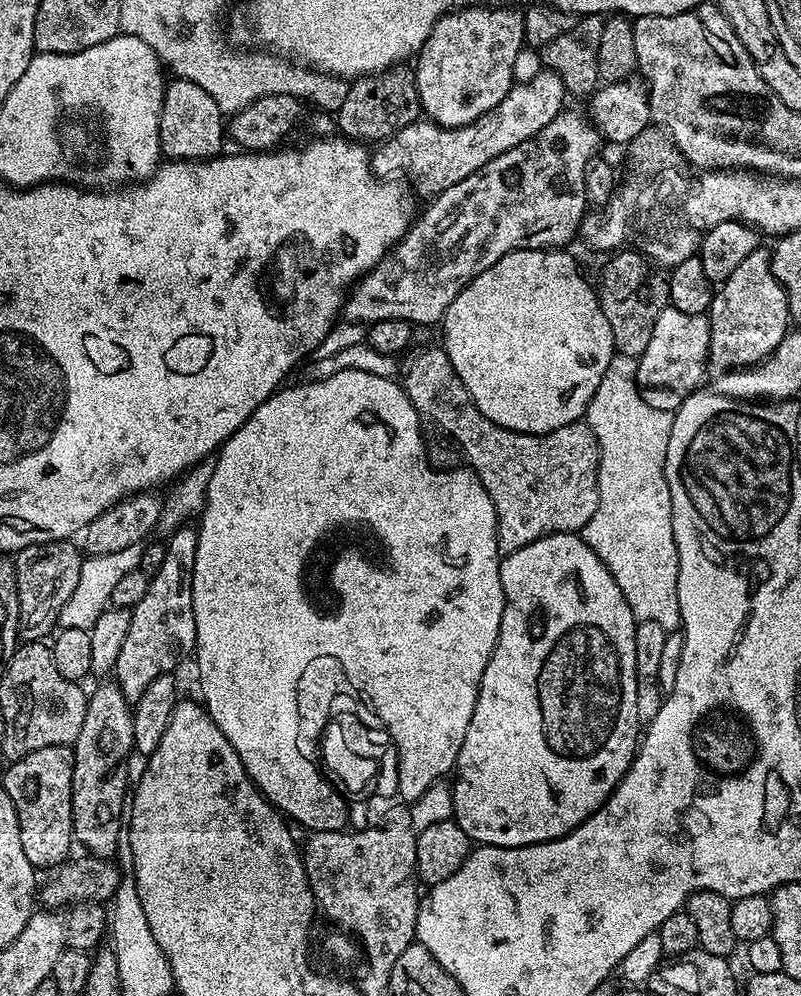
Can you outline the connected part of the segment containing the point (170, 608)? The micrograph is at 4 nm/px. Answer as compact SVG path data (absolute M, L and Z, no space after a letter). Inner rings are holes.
M181 526L167 537L166 543L166 558L162 558L162 566L151 573L142 602L131 605L130 631L126 633L126 642L122 642L122 650L118 650L118 662L114 669L114 683L133 706L154 678L167 672L175 673L180 655L191 653L196 646L192 583L198 531L192 526Z

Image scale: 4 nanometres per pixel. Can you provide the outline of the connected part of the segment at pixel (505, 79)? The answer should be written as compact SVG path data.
M477 6L446 12L414 60L423 115L444 128L461 128L494 110L514 87L514 60L525 46L523 11Z

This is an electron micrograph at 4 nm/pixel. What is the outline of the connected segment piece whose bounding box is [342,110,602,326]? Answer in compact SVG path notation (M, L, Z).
M565 110L558 114L558 118L554 118L554 122L550 122L550 126L538 130L538 134L534 134L534 138L522 142L522 146L514 146L514 150L506 150L506 154L498 154L498 158L486 162L486 166L482 166L482 170L474 170L474 174L470 174L470 178L462 178L462 182L454 182L454 186L450 186L445 192L441 192L429 203L432 205L421 216L419 213L413 219L411 228L394 245L392 251L386 253L369 272L364 273L355 287L347 293L342 309L343 319L345 321L347 319L353 320L354 323L362 323L361 325L364 326L374 322L382 322L386 318L402 318L410 321L413 326L420 326L420 324L439 325L443 321L444 312L450 306L450 302L454 302L454 298L458 298L461 290L474 278L478 278L478 274L482 274L482 270L490 270L490 266L494 266L494 262L498 262L498 258L523 248L563 249L568 246L572 239L574 241L577 239L580 223L584 220L586 209L589 207L586 198L586 170L590 166L590 162L597 159L599 152L596 151L599 150L600 144L602 145L602 137L587 115L579 116L576 112Z

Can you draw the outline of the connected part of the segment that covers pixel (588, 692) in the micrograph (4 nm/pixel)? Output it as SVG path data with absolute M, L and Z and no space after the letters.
M574 532L550 534L538 542L530 542L530 546L522 546L522 550L507 553L500 561L500 577L504 591L502 626L498 642L494 646L494 654L482 674L478 702L470 718L470 730L466 730L462 750L456 759L456 780L451 781L454 798L452 815L457 826L468 835L469 841L477 845L521 848L527 844L545 844L547 840L557 840L567 832L573 832L579 824L586 822L607 804L610 794L632 765L638 741L642 736L634 670L634 634L638 621L626 598L622 598L622 590L618 590L618 582L614 582L610 570L606 570L598 554L594 554L594 550L590 550L583 538Z

